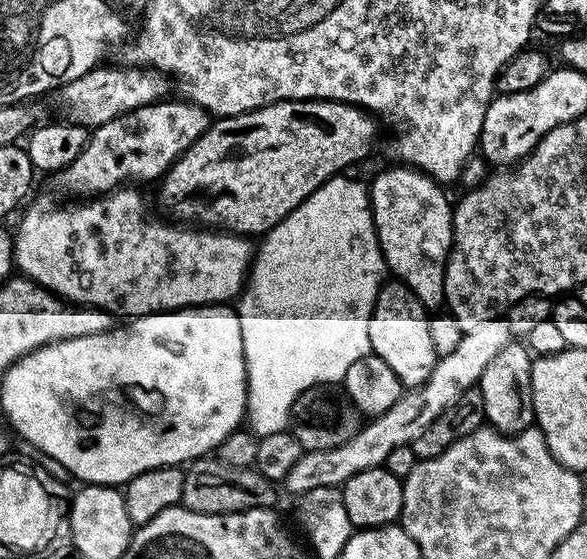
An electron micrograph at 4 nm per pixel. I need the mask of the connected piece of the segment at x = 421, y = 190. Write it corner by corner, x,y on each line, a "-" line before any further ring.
393,167
384,169
368,184
378,245
387,269
408,285
427,310
438,310
446,303
444,270
454,241
452,200
442,193
445,192
443,185
417,168

